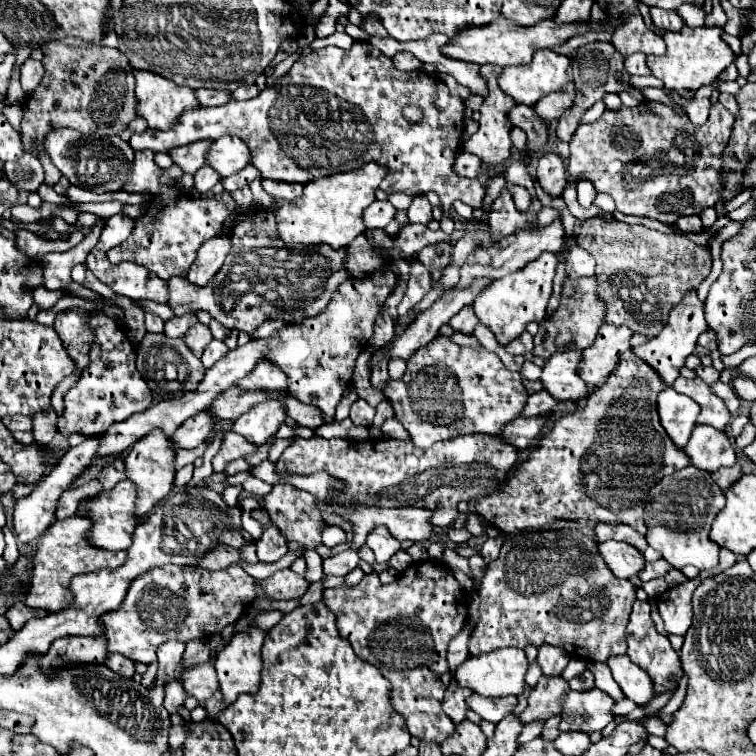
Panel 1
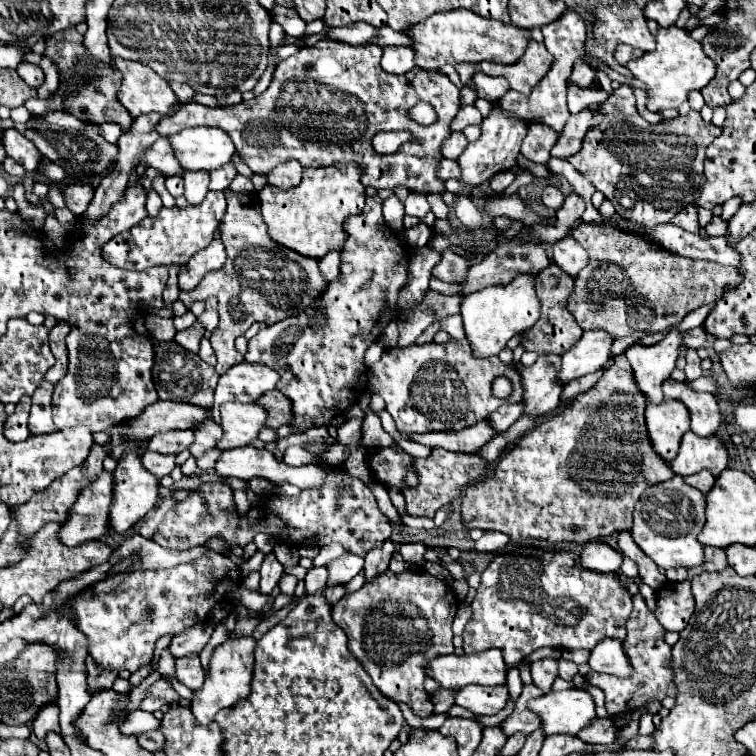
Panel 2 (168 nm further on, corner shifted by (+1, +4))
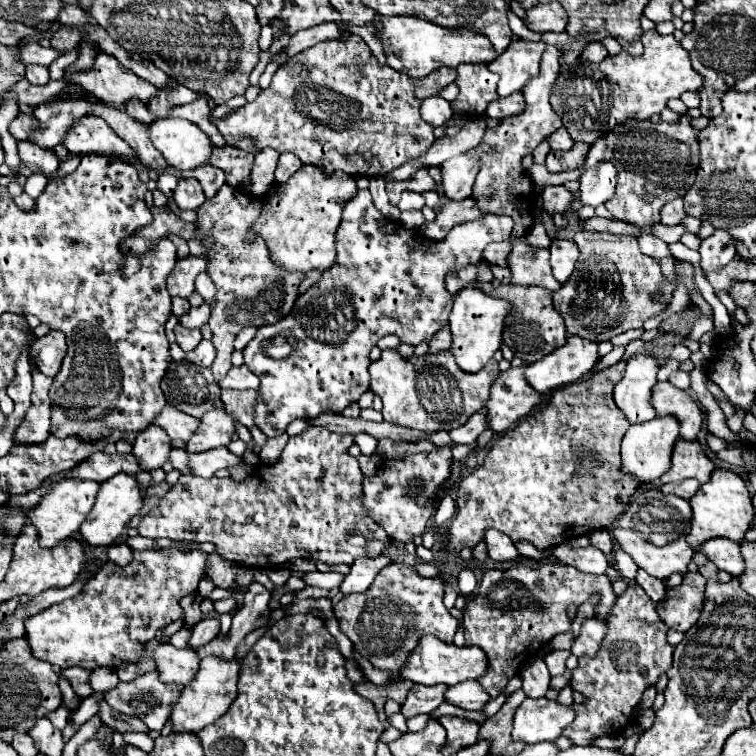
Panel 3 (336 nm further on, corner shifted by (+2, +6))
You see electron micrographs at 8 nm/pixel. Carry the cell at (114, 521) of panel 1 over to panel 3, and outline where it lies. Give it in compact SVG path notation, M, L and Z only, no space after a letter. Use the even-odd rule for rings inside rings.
M63 477L43 499L41 503L31 511L31 523L39 531L39 541L41 547L55 547L57 543L77 537L81 523L87 519L89 511L93 509L93 503L97 499L99 483L95 481L85 481L85 479L73 479L73 477Z

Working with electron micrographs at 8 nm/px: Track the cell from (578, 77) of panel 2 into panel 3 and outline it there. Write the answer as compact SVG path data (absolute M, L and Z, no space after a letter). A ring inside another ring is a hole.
M597 41L597 43L589 43L583 53L579 55L579 61L593 61L593 63L601 63L601 59L607 57L607 51L605 47Z

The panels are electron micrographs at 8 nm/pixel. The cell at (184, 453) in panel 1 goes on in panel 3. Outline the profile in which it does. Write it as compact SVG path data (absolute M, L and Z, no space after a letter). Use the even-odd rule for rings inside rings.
M93 453L89 459L85 459L83 463L79 463L69 477L77 477L77 479L91 479L97 483L107 481L109 477L117 475L117 473L129 473L129 475L137 475L141 473L141 465L137 463L133 453L115 453L115 455L107 455L107 453Z

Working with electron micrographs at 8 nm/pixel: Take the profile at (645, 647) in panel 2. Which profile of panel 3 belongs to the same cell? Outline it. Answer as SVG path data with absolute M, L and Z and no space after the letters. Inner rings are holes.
M631 583L609 615L609 631L603 639L601 651L595 659L579 657L577 669L573 669L571 687L587 697L585 705L573 703L577 713L575 721L565 727L565 735L575 745L591 745L597 735L619 735L629 723L635 705L647 687L653 687L659 677L671 667L673 647L667 643L667 627L661 623L651 597L637 583Z

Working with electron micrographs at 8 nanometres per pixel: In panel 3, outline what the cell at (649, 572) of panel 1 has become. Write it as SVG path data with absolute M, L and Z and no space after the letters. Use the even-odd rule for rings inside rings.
M619 549L619 551L615 551L615 565L617 565L617 571L625 577L625 579L633 579L635 577L635 573L637 573L637 563L623 551L623 549Z

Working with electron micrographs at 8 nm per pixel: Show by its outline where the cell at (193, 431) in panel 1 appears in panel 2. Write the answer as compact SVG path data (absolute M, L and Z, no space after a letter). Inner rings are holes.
M184 429L184 431L170 431L170 433L158 433L154 437L150 437L148 441L148 449L162 453L162 455L176 455L180 451L184 451L186 447L190 447L190 443L194 441L194 431Z

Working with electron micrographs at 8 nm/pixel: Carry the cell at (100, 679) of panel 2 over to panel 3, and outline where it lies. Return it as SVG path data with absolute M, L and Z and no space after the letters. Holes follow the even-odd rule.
M65 669L65 671L59 671L63 677L67 677L73 685L73 689L77 691L77 695L83 699L83 697L89 697L93 695L93 689L89 685L89 677L91 677L91 671L81 671L81 669Z

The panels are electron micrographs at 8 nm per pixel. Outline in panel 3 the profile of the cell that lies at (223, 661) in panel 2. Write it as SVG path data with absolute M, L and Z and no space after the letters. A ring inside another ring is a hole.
M209 655L205 659L201 659L201 667L195 675L195 679L183 687L181 691L181 699L173 705L173 711L171 711L171 721L173 721L173 731L177 733L197 733L201 731L205 725L211 725L213 721L217 721L233 703L233 699L237 697L237 679L241 675L241 659L233 657L233 661L229 659L217 659L215 655Z

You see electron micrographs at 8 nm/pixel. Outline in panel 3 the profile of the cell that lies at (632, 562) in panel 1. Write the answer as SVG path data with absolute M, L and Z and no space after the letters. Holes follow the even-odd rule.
M567 543L555 547L551 551L551 557L559 559L561 563L573 565L583 573L593 573L593 575L601 575L607 571L609 561L605 557L603 551L599 551L597 547L585 547L585 549L571 549Z

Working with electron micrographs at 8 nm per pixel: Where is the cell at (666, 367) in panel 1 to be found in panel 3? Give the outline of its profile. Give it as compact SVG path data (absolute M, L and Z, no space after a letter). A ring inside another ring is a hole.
M637 355L627 363L627 371L623 379L615 385L615 403L629 419L629 423L639 423L655 417L653 403L649 403L649 395L653 395L653 387L657 383L657 373L661 369L661 361L653 355Z

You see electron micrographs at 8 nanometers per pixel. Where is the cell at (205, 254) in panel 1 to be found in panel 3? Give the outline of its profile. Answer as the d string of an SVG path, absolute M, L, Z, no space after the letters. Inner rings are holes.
M189 255L177 259L173 271L167 277L167 291L171 297L189 297L195 291L195 279L207 269L205 255Z

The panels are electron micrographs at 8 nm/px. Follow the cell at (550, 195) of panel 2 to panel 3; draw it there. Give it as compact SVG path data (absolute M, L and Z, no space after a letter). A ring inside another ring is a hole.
M545 187L543 189L543 209L549 215L569 213L571 203L573 203L573 195L565 187Z

